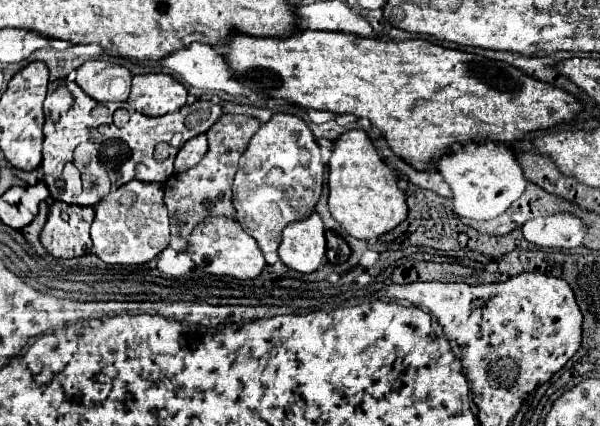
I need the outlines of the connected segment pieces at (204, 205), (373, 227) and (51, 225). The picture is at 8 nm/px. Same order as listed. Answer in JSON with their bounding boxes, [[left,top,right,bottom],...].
[[164,115,258,251],[328,131,406,239],[40,201,94,259]]

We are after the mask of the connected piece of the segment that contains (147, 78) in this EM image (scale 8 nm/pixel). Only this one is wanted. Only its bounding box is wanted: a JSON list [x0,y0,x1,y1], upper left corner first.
[128,73,188,117]

